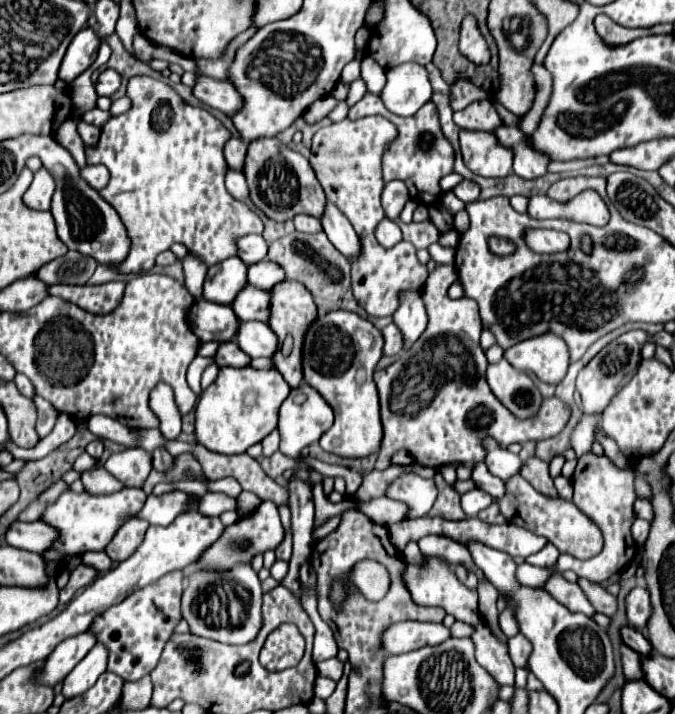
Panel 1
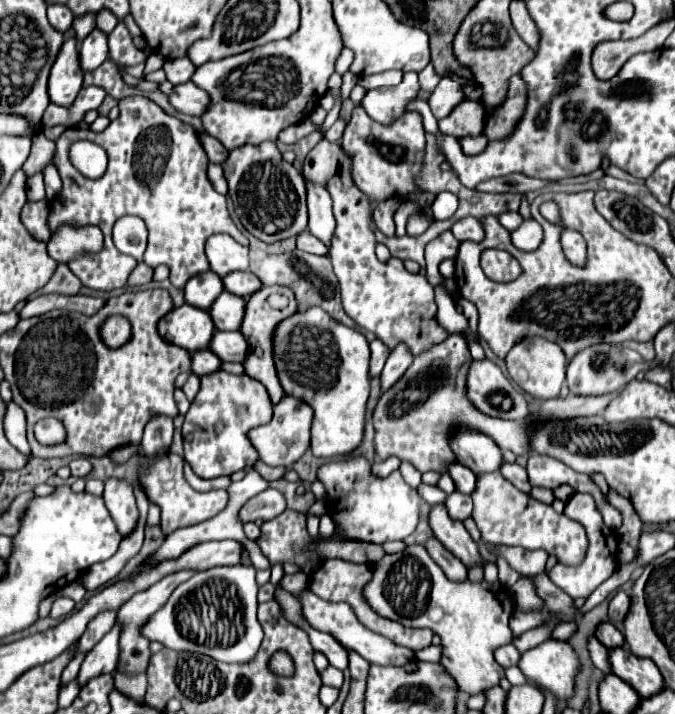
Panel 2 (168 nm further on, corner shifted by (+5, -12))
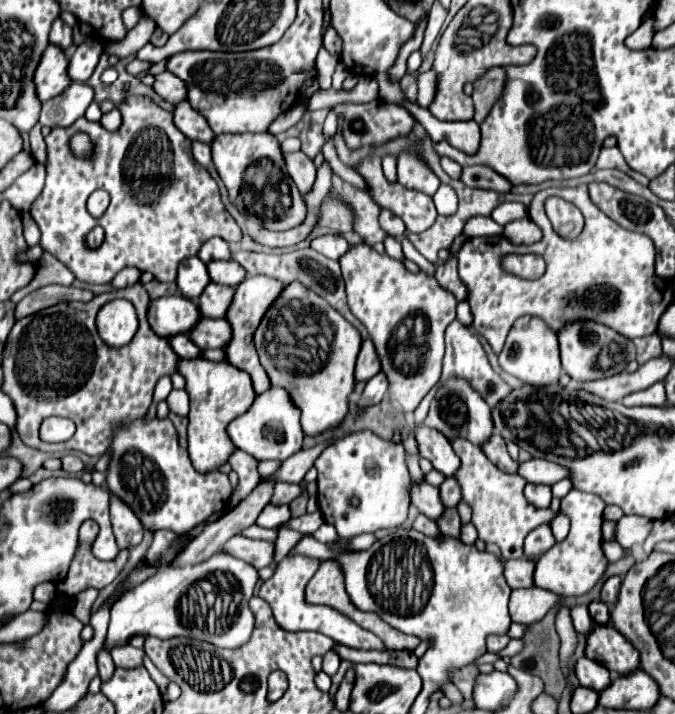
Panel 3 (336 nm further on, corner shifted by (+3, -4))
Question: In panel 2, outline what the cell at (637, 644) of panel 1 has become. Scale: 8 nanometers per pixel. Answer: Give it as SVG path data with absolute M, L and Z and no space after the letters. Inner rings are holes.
M612 622L600 624L598 630L596 630L596 638L598 638L606 648L610 648L610 650L624 646L624 634L622 634Z

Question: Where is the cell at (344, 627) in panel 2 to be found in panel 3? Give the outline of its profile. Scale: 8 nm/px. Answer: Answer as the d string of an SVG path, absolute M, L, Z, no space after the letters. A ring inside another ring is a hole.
M286 556L274 570L272 578L262 582L258 596L262 600L266 600L272 608L274 620L276 624L286 630L286 632L302 632L302 630L312 630L312 632L322 632L326 636L330 636L336 644L348 646L348 648L358 648L358 650L384 650L382 640L378 640L378 636L374 636L372 632L360 628L358 624L354 624L350 618L342 616L340 612L326 608L326 606L310 606L304 602L304 588L310 582L310 578L316 574L320 566L320 560L316 558L308 558L308 556Z

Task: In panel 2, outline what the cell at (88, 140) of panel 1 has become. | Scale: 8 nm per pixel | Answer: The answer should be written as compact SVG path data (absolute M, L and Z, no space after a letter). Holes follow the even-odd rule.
M68 38L60 48L60 54L52 66L50 80L48 80L48 94L54 104L70 108L72 100L76 100L84 78L78 60L80 60L78 42L76 38Z

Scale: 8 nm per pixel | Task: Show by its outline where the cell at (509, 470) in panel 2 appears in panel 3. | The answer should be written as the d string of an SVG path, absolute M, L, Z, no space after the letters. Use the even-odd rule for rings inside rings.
M494 432L494 436L490 436L490 440L486 444L482 444L482 452L502 470L502 472L508 472L508 474L516 474L516 468L518 468L518 462L514 462L506 450L506 442L502 436L498 436Z

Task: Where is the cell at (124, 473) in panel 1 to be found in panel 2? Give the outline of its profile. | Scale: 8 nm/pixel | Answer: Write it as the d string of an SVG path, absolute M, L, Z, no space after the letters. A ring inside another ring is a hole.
M108 478L104 482L104 502L110 510L122 536L130 534L138 520L138 508L132 492L132 484L124 478Z

